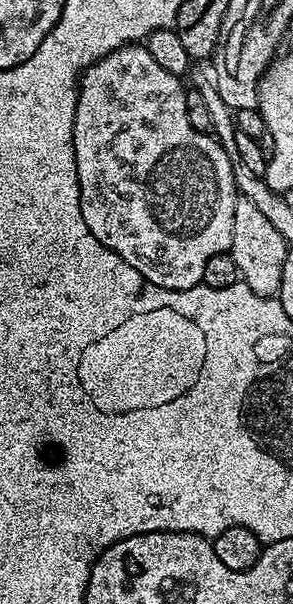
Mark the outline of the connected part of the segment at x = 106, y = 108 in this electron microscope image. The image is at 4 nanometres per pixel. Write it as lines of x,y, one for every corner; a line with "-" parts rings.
130,43
122,49
116,49
89,66
77,87
77,114
73,124
73,146
75,147
75,163
77,164
77,182
81,188
81,210
83,219
99,239
110,249
126,261
139,275
143,275
152,285
164,289
190,289
202,284
205,279
205,268
211,259
228,254
233,247
233,228
235,227
235,207
239,200
237,194
237,177
233,174
235,161
223,149
217,138
207,133
195,131
187,119
187,85
180,76
172,74
155,61
151,51
141,43

